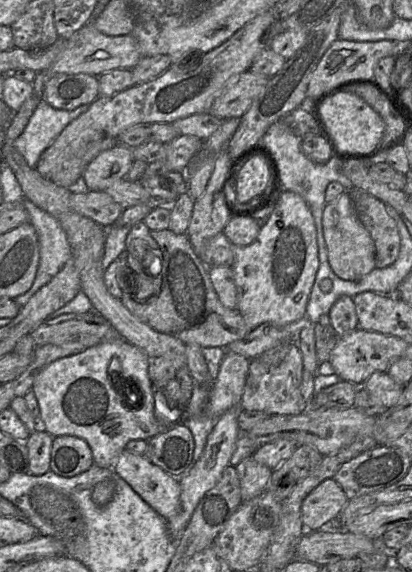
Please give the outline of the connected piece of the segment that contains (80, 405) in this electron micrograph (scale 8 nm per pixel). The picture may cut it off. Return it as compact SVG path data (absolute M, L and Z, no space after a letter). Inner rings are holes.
M117 337L50 363L36 376L31 388L38 402L40 421L44 430L53 437L71 435L85 440L92 451L93 463L102 468L113 469L130 440L148 441L169 428L163 425L154 413L156 387L148 374L149 359L141 349ZM113 359L117 360L118 367L114 373L111 373L110 363ZM128 389L133 389L137 393L137 401L131 406L126 406L123 401L123 392Z

